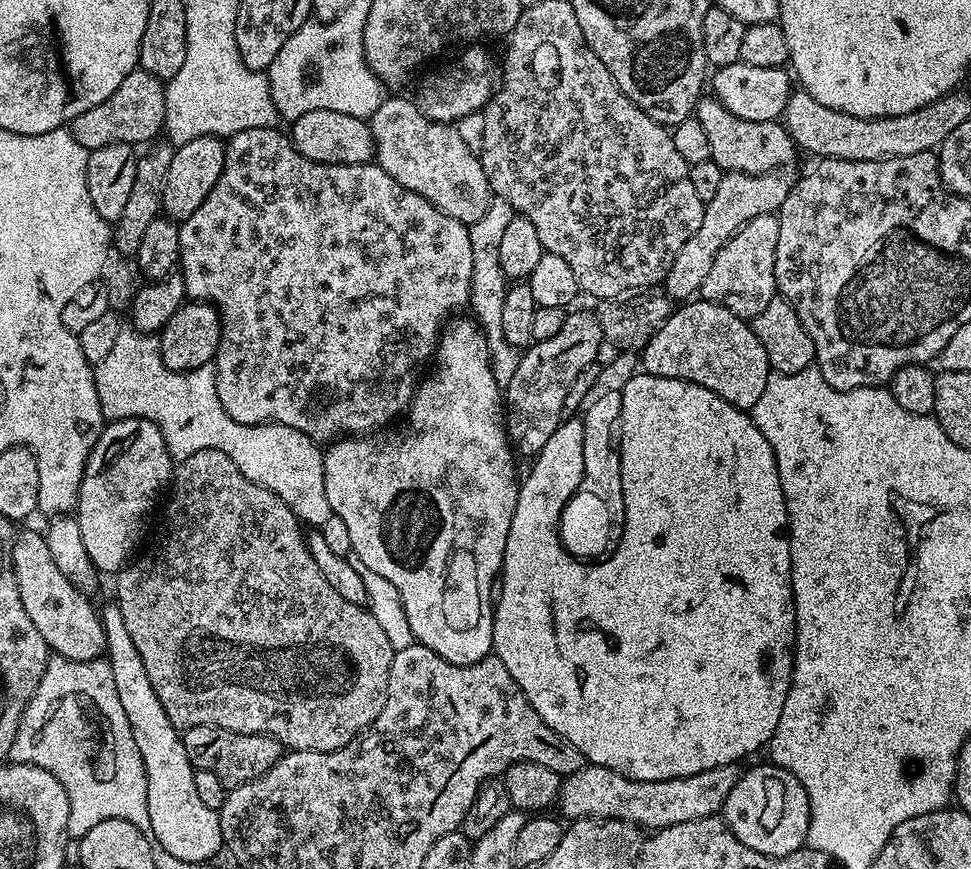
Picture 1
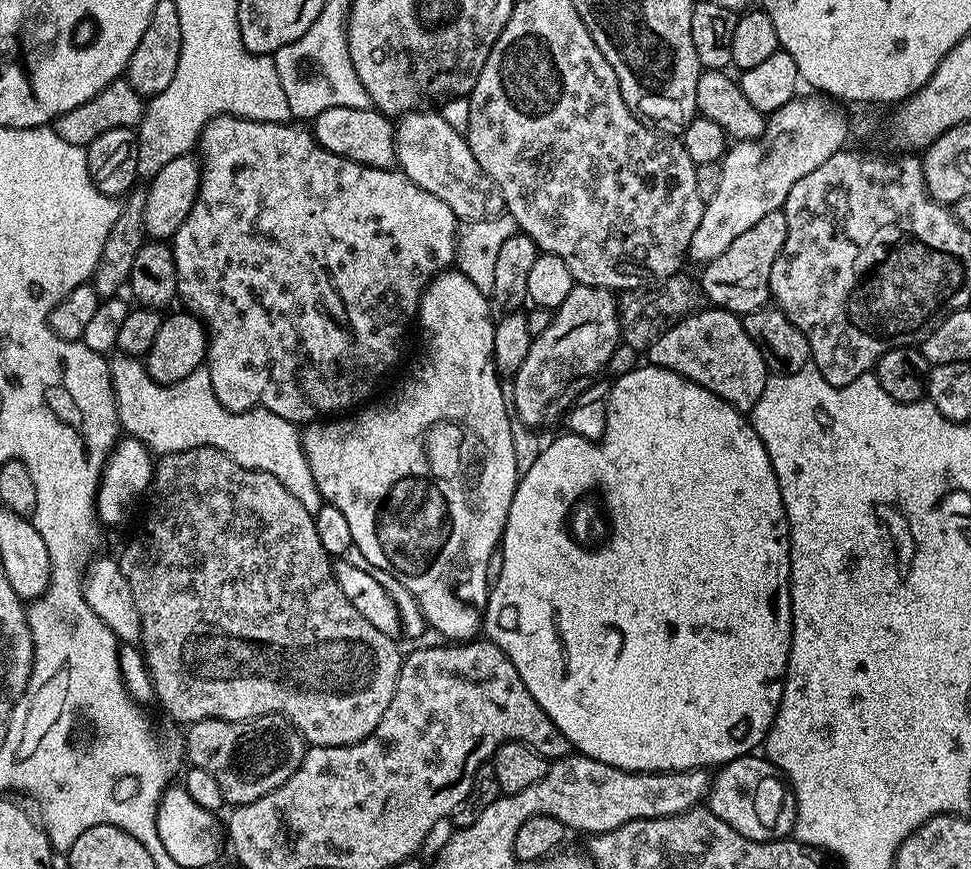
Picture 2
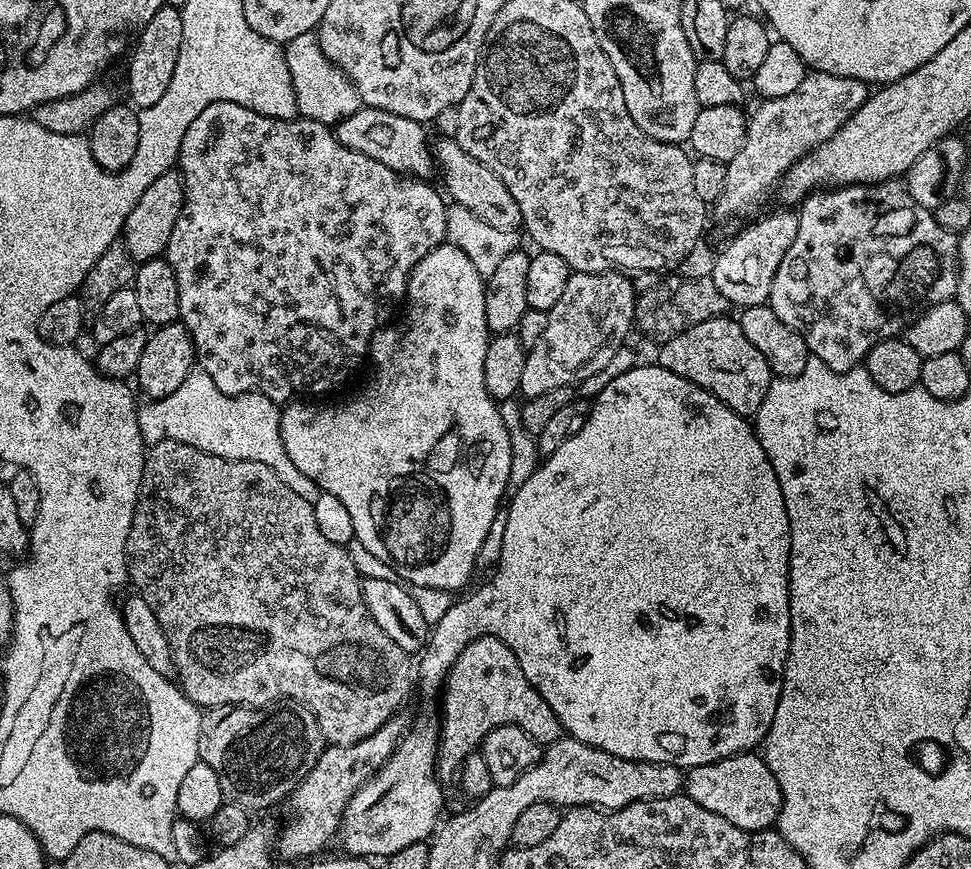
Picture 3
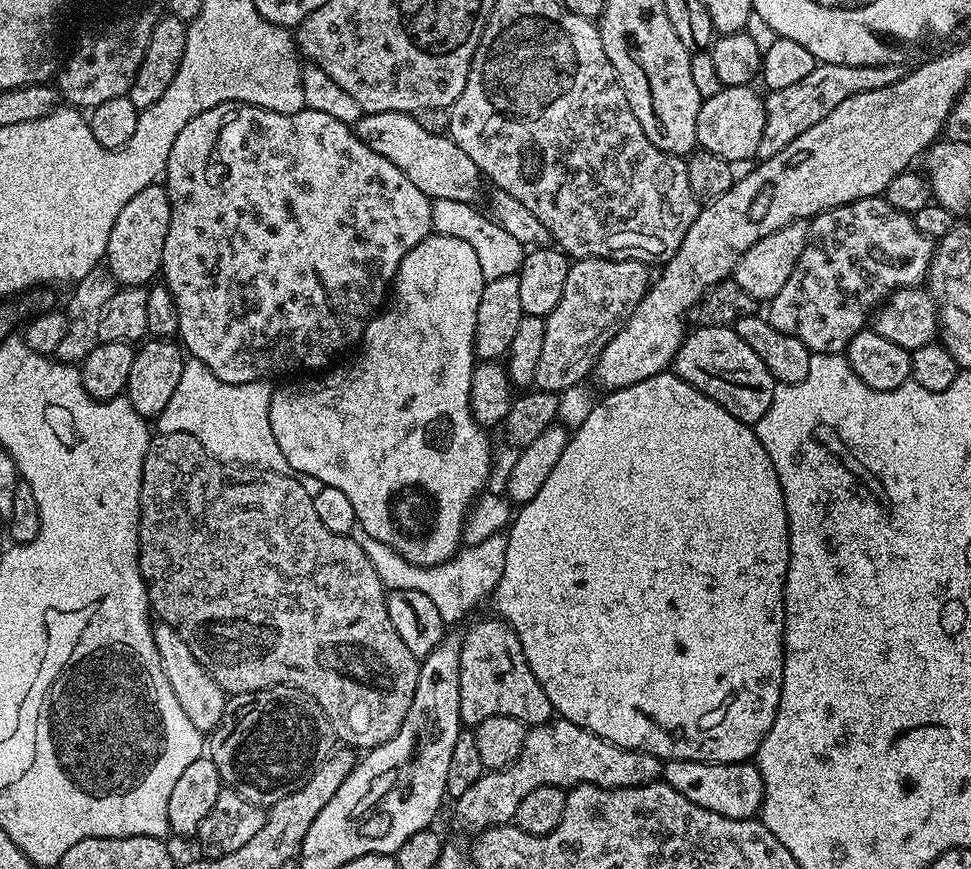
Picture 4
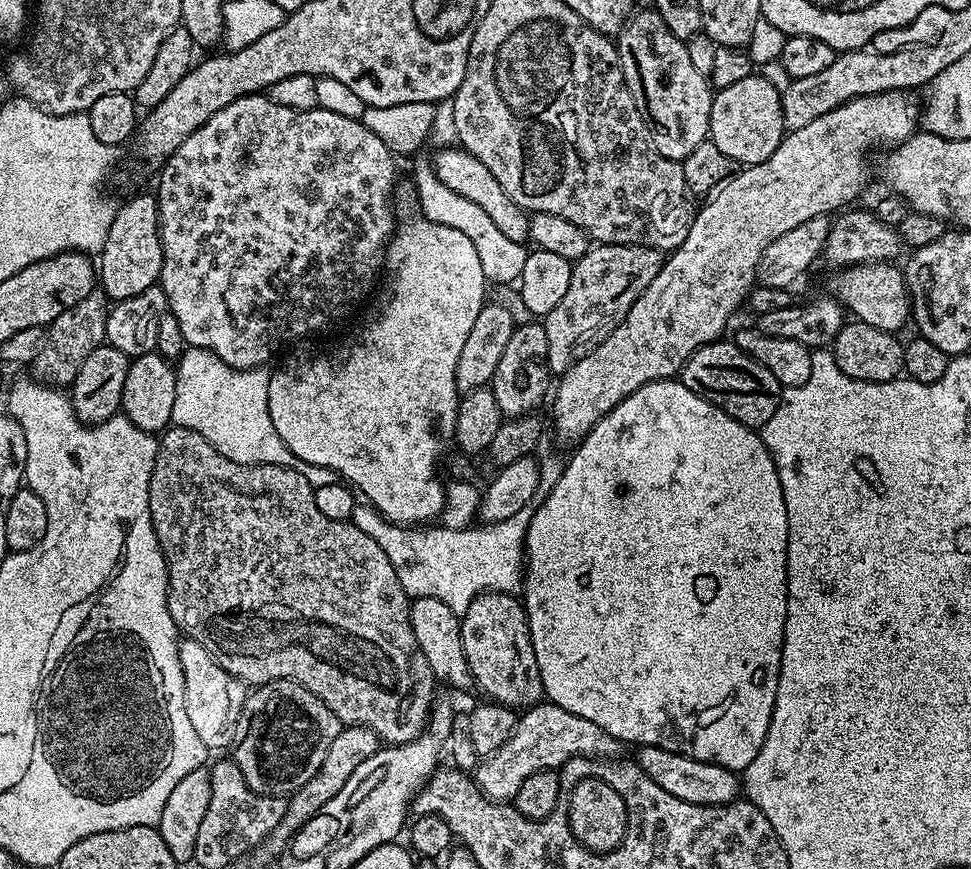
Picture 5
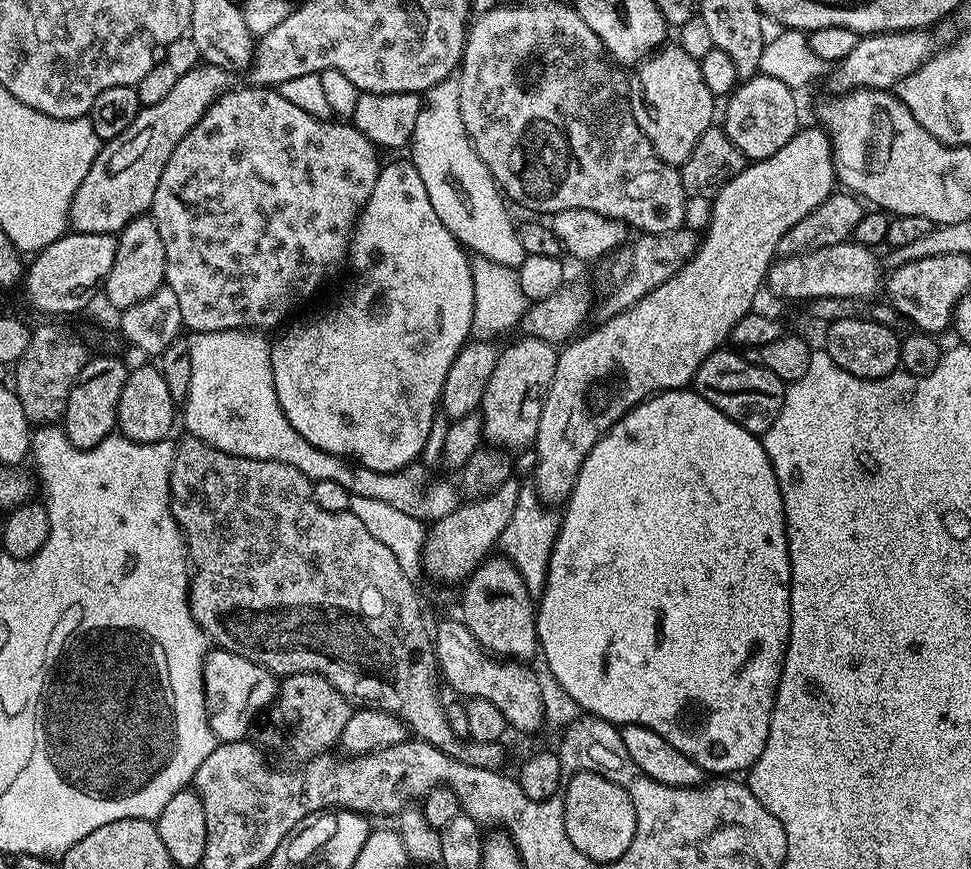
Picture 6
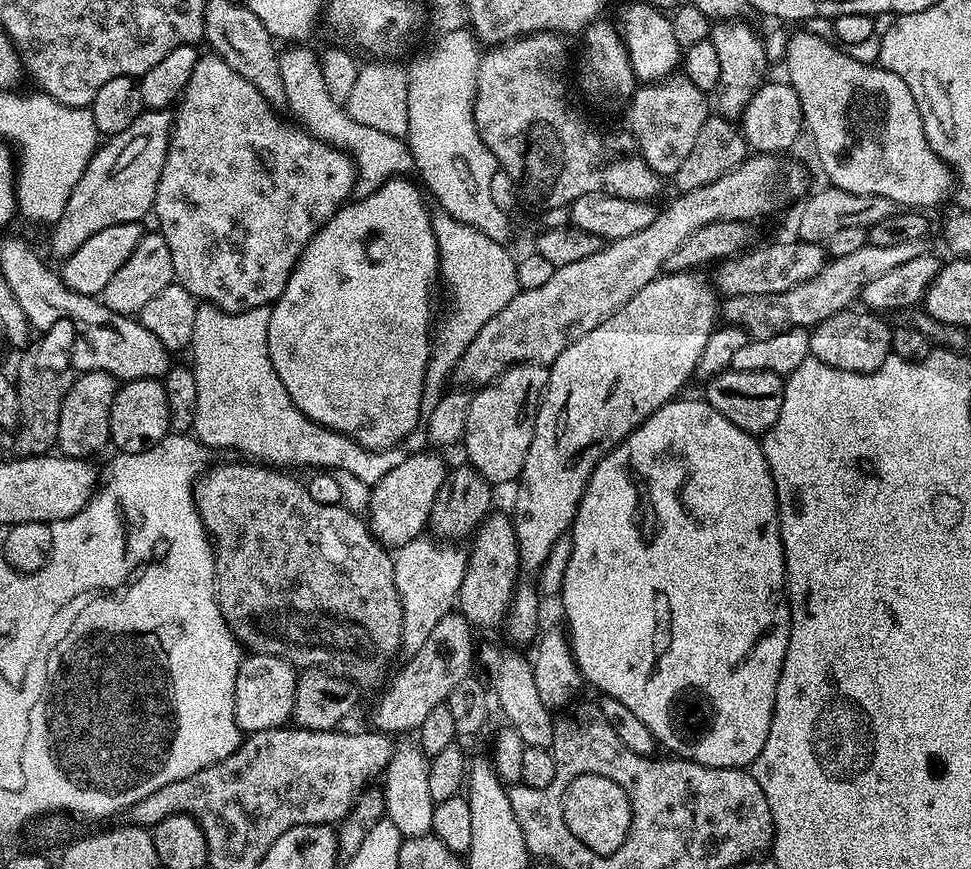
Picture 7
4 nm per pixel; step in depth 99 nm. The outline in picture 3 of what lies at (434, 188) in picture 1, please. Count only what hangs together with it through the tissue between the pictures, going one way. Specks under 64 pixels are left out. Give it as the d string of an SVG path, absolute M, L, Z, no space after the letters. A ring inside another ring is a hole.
M456 139L440 140L437 144L435 141L434 164L438 172L444 175L445 189L443 188L443 191L449 197L452 195L456 199L453 201L459 207L470 210L470 214L478 214L478 218L482 218L482 222L487 222L489 226L498 226L498 230L516 230L521 227L518 202L514 202L510 190L506 190L502 178L498 178L498 174L494 174L494 170L482 166L482 162L478 162L478 158L474 158L469 152L462 150L462 146Z

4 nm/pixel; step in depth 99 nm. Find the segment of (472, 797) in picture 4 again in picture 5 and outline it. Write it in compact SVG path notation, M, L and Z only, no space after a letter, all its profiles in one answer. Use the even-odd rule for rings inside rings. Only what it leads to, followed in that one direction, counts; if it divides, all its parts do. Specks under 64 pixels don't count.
M541 702L527 709L517 719L511 738L496 752L483 757L474 769L476 787L490 800L497 802L515 801L522 782L538 770L559 770L564 763L575 756L591 756L611 760L625 755L625 745L618 738L606 734L602 726L594 726L570 710L562 710L557 704Z

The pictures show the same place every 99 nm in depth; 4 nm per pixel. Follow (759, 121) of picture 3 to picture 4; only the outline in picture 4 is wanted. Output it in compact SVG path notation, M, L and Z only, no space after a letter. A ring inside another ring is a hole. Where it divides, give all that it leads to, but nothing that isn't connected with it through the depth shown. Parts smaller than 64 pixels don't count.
M893 62L875 64L874 66L838 66L837 64L817 63L816 68L802 82L794 82L794 86L786 86L786 90L768 92L764 96L766 110L766 130L762 132L759 155L767 158L786 150L794 138L798 138L814 122L822 122L838 102L846 102L854 94L862 94L866 90L878 90L882 86L890 86L898 82L902 68Z

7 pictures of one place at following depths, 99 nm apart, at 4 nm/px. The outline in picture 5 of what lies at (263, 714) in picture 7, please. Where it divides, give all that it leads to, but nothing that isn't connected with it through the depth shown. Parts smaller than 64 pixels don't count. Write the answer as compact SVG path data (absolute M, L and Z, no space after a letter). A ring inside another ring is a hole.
M188 637L180 640L179 661L182 662L186 714L198 738L211 751L229 749L235 741L235 722L245 704L247 685L218 666L201 643Z

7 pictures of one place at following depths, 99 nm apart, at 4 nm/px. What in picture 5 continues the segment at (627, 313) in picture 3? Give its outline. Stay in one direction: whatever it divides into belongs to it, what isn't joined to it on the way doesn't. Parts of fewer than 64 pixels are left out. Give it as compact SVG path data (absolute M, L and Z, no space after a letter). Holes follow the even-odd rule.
M596 244L589 247L584 253L581 260L575 261L570 274L570 286L566 289L566 294L562 297L562 302L558 302L558 306L554 306L554 310L550 310L550 314L543 317L542 323L546 330L546 346L548 347L548 371L552 374L563 374L568 371L570 366L574 366L576 360L581 360L584 357L585 350L597 345L600 341L612 333L621 322L626 318L626 314L630 310L630 306L634 306L634 302L638 302L638 298L646 290L646 286L650 286L650 282L654 282L654 278L658 278L658 274L664 269L666 256L659 248L651 248L645 244Z

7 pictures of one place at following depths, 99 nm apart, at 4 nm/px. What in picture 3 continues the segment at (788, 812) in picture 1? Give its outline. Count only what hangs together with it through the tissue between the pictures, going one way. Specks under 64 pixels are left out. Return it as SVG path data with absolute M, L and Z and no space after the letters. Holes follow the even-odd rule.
M755 751L740 752L713 764L687 769L686 794L698 802L698 806L706 806L706 810L718 814L718 818L726 818L726 822L734 822L734 826L751 832L771 829L780 816L782 806L778 778L770 774L770 766L763 755Z

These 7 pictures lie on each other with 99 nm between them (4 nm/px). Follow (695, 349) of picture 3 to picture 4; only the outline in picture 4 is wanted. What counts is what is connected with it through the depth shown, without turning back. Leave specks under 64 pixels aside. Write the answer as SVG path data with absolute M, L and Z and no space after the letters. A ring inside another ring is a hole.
M722 325L696 326L684 337L678 354L672 359L675 375L681 376L703 396L708 396L742 423L754 426L770 410L777 383L766 370L766 362L738 338L735 327Z

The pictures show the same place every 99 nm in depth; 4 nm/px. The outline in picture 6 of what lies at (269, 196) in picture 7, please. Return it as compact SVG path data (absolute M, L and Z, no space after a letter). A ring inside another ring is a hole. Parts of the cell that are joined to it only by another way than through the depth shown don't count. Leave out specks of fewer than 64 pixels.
M236 86L233 87L230 92L223 92L222 95L208 107L206 114L202 114L198 126L194 126L194 130L190 130L190 134L186 134L186 138L182 138L182 142L178 142L174 154L170 154L170 162L166 162L166 170L162 170L162 178L158 178L158 190L154 190L154 202L150 209L150 215L152 221L158 226L158 238L162 238L162 246L166 250L166 274L164 278L166 286L170 290L174 290L174 294L178 297L178 306L182 309L182 322L184 323L184 328L187 329L189 333L234 330L235 328L241 330L268 330L264 328L277 327L276 329L279 329L281 325L289 319L289 317L287 318L288 312L294 311L303 300L310 299L311 296L323 286L324 279L326 279L340 263L342 265L345 263L348 255L348 241L352 239L352 228L356 225L356 219L360 216L361 210L366 206L366 202L374 190L374 182L378 178L382 167L382 160L376 157L376 155L378 155L376 145L367 140L352 123L337 122L332 118L327 120L314 118L310 114L306 114L306 110L300 109L299 106L294 106L294 102L289 102L287 98L282 98L282 94L276 88L262 88L259 86L243 87L244 88L240 88L240 86Z

